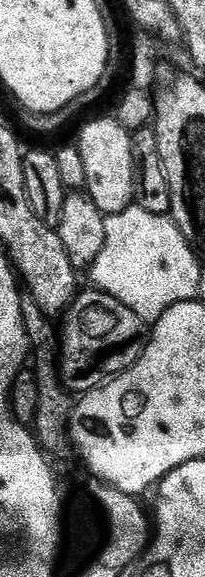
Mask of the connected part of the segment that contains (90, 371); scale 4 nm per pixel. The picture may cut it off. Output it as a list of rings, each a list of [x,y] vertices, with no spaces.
[[[81,289],[77,293],[76,301],[69,306],[67,315],[63,319],[64,327],[61,325],[58,330],[60,378],[64,381],[64,387],[76,396],[83,396],[89,390],[95,390],[97,386],[104,385],[109,378],[126,373],[142,356],[150,337],[150,330],[145,319],[139,318],[133,310],[126,308],[122,300],[110,296],[105,290],[87,289]]]

